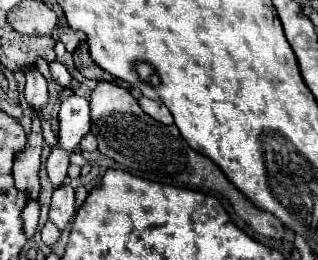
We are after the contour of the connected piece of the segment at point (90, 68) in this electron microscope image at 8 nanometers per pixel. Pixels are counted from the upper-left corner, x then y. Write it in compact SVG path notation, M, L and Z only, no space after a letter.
M83 41L83 43L77 47L77 51L73 53L73 61L75 61L75 67L79 69L79 73L81 73L83 77L95 79L95 81L109 81L109 83L115 83L115 85L121 85L121 87L129 89L129 85L125 85L125 81L115 79L111 73L103 71L99 65L93 63L93 59L91 59L91 55L89 55L89 47L87 47L85 41Z

